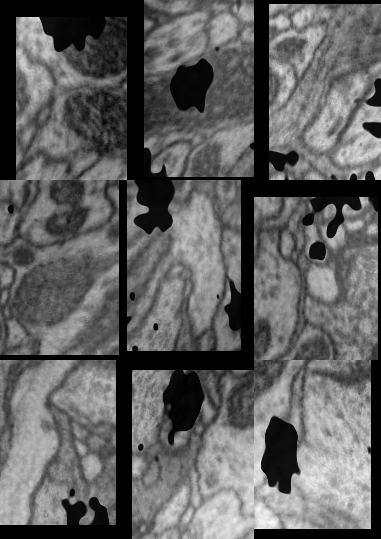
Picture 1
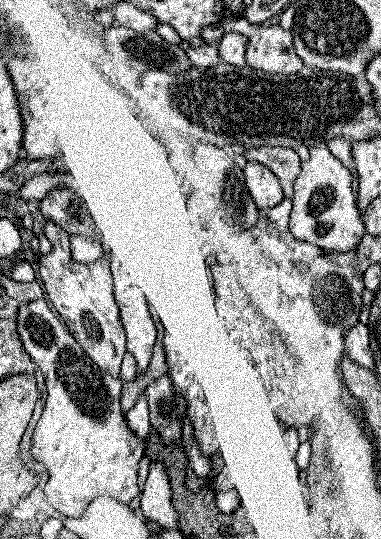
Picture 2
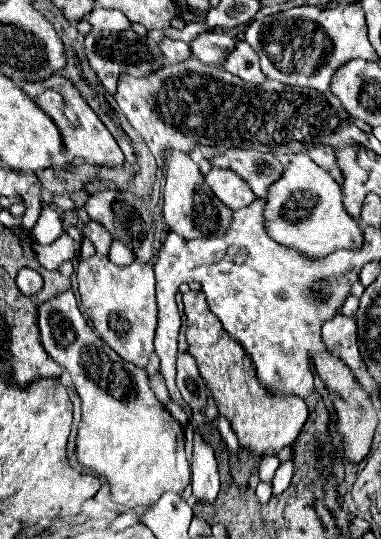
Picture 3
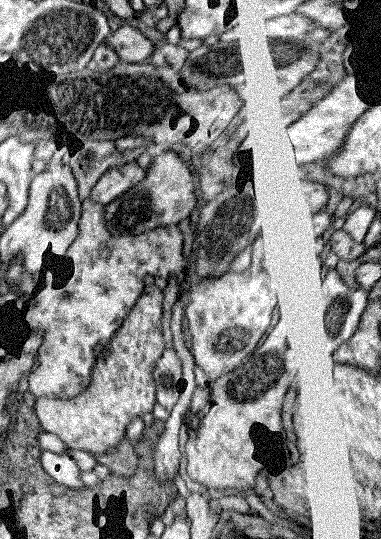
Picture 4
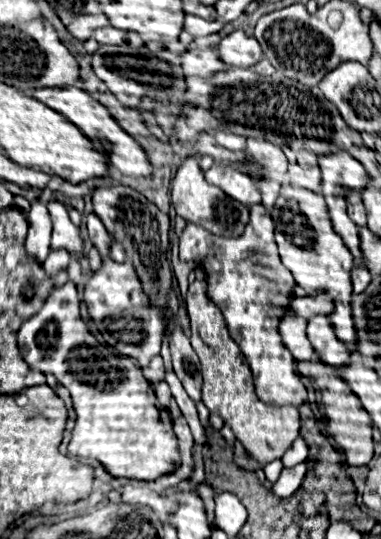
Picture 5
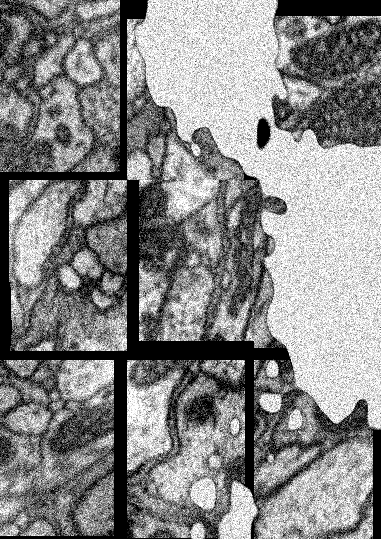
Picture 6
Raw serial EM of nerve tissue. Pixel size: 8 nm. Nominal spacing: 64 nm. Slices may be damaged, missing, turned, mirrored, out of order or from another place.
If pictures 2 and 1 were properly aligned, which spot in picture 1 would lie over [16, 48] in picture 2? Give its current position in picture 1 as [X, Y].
[368, 66]

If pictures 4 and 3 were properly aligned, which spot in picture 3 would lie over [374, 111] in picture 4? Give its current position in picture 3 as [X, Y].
[43, 114]

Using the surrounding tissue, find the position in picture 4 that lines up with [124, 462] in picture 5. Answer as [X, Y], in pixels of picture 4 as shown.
[237, 469]

